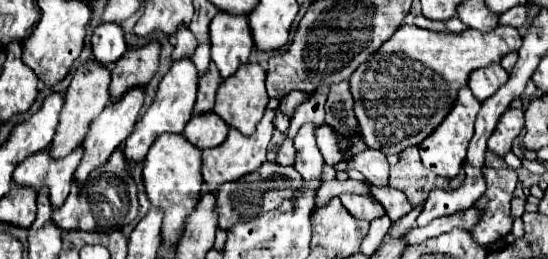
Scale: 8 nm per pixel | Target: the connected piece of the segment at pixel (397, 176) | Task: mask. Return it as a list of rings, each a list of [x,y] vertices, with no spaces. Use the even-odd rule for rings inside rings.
[[[414,146],[408,148],[406,152],[402,152],[400,162],[390,168],[390,186],[398,188],[398,190],[402,188],[402,192],[414,206],[422,204],[428,198],[428,192],[432,188],[452,190],[462,184],[462,178],[464,178],[464,170],[454,180],[446,180],[446,178],[440,178],[440,176],[428,172],[420,164],[420,154],[418,154],[418,148],[414,148]]]

